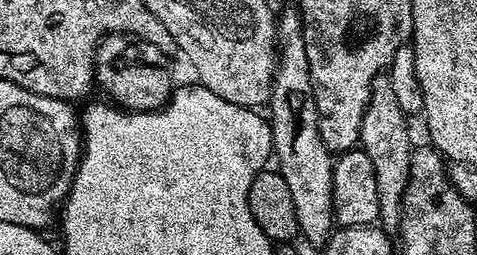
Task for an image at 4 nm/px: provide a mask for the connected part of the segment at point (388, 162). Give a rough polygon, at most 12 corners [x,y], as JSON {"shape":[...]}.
{"shape":[[388,77],[373,81],[360,149],[379,184],[380,225],[396,227],[407,188],[410,119]]}

